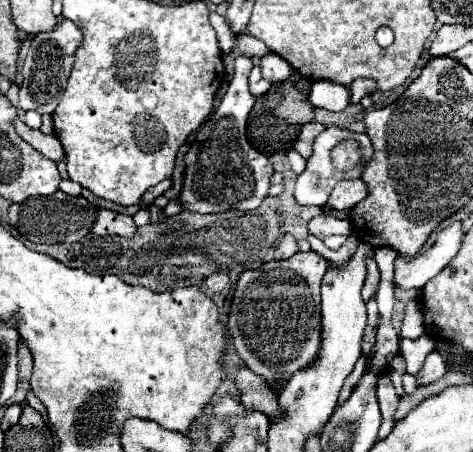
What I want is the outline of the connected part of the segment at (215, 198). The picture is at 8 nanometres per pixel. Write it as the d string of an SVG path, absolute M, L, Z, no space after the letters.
M241 55L235 59L235 73L233 79L229 81L227 93L221 99L221 105L211 115L211 119L197 131L195 141L191 143L191 149L185 157L187 169L183 189L179 195L181 203L189 211L199 213L223 213L231 209L253 211L267 197L267 191L271 187L273 165L263 153L253 149L245 137L247 115L255 105L255 97L251 95L247 83L251 69L253 69L251 57Z

